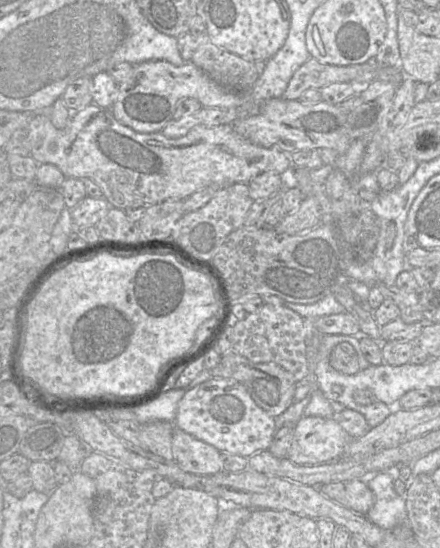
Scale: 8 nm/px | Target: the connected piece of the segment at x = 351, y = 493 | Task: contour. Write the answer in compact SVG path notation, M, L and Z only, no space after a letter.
M349 480L324 484L318 490L327 498L366 515L373 506L375 496L364 480Z

